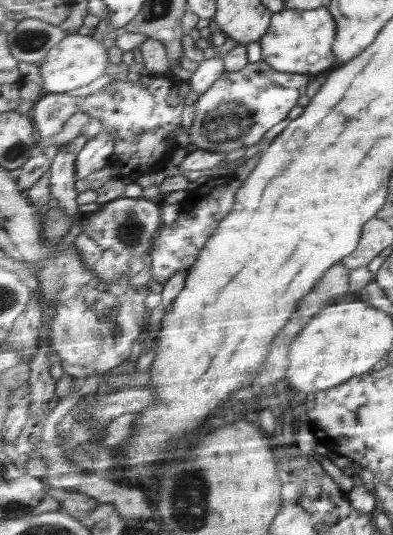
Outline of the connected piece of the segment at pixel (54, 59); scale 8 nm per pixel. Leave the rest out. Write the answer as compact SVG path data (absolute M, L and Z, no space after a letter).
M68 35L58 46L55 46L41 66L33 71L33 76L40 81L46 93L67 93L82 86L96 82L106 74L112 58L109 48L96 40L93 35Z

